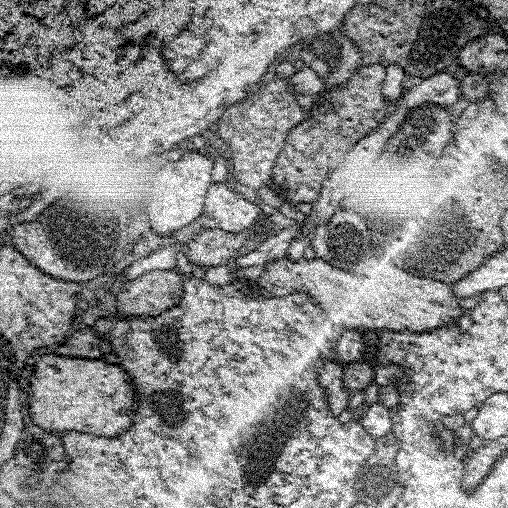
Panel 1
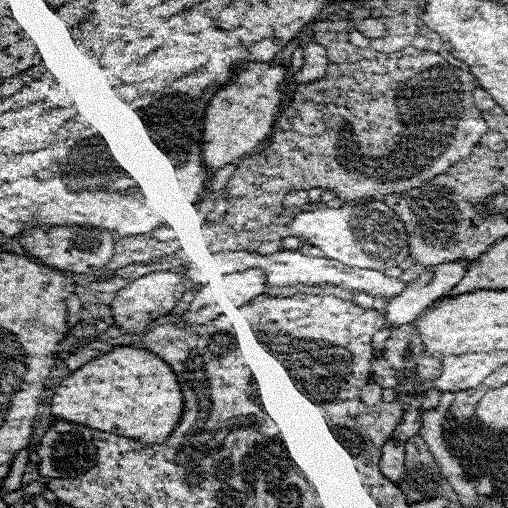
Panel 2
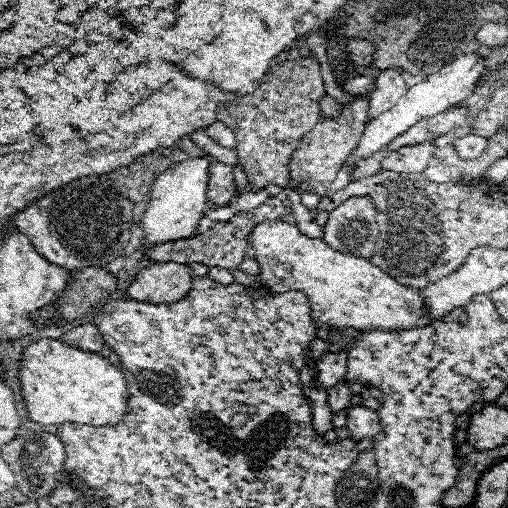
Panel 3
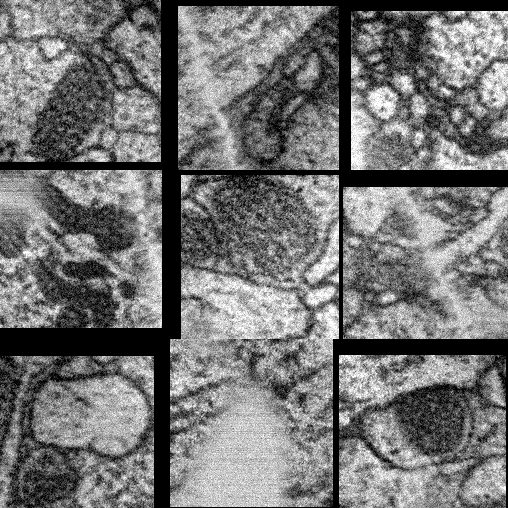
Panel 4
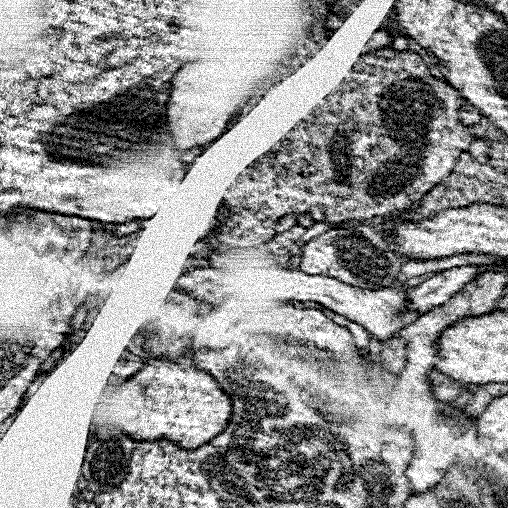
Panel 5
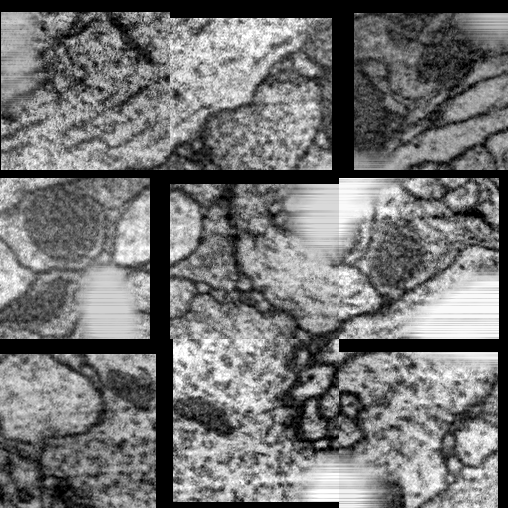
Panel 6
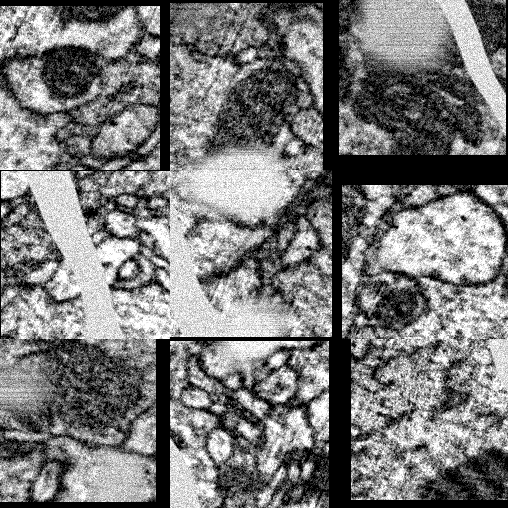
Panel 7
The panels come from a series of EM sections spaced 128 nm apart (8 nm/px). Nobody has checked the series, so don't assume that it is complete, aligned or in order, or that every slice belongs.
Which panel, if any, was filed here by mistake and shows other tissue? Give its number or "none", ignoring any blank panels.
none

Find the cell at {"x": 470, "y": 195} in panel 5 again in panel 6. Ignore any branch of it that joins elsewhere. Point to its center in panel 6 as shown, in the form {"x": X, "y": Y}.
{"x": 394, "y": 266}

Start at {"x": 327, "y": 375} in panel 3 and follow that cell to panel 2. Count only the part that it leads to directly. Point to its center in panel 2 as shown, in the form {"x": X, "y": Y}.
{"x": 436, "y": 281}

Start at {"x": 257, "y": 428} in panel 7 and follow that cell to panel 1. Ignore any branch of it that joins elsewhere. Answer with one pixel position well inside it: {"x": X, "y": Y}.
{"x": 390, "y": 397}

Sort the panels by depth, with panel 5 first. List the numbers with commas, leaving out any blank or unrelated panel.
5, 2, 7, 4, 1, 3, 6

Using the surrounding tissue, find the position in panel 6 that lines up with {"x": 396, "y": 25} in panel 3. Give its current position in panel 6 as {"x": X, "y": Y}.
{"x": 411, "y": 37}

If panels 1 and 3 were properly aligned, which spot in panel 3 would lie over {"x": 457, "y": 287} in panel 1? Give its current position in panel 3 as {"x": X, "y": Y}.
{"x": 450, "y": 295}

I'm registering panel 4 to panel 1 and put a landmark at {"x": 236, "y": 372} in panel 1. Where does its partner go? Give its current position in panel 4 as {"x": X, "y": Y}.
{"x": 68, "y": 191}

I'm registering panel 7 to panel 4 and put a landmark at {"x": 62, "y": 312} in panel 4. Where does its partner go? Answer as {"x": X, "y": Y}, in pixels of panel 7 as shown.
{"x": 395, "y": 135}

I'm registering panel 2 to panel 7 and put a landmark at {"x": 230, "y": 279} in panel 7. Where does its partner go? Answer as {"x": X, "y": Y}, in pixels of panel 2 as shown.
{"x": 240, "y": 105}

